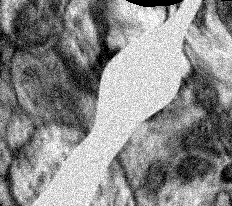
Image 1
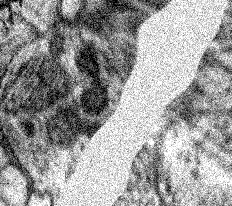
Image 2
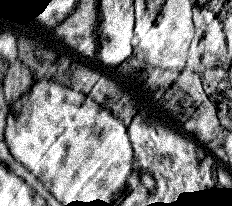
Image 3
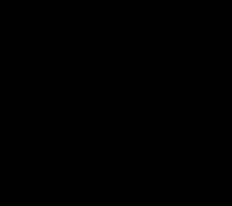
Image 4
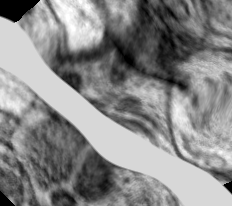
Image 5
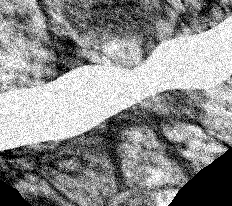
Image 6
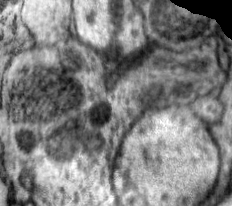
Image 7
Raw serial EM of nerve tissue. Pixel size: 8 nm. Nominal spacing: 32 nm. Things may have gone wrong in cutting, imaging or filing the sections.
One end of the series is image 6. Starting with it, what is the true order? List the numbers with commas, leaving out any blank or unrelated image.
6, 3, 1, 5, 7, 2

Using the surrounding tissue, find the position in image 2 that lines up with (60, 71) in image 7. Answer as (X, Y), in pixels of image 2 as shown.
(52, 56)

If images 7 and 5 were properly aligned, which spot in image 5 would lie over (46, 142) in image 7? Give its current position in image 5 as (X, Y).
(79, 195)

